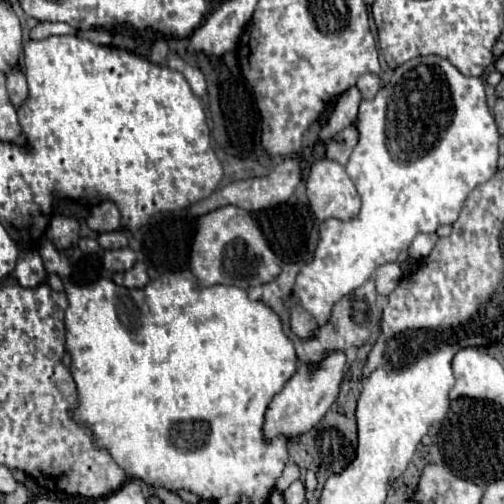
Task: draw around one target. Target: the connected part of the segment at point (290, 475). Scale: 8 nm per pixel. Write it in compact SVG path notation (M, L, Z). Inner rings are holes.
M287 463L283 475L281 475L279 481L277 481L277 489L285 491L285 489L287 489L293 481L297 481L297 479L299 479L299 467L297 467L295 463Z

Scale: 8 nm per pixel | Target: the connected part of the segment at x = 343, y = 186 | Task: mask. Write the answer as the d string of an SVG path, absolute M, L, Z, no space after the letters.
M321 159L311 167L307 179L307 199L319 221L357 217L361 209L359 193L349 179L345 167L331 159Z

